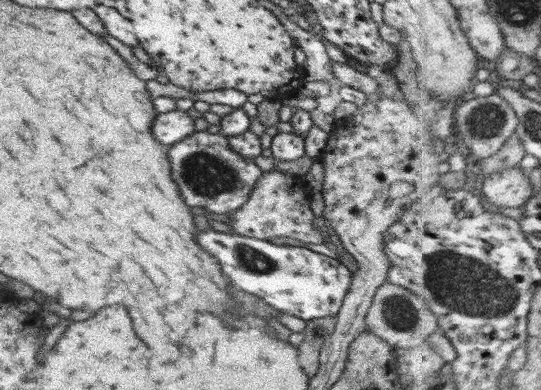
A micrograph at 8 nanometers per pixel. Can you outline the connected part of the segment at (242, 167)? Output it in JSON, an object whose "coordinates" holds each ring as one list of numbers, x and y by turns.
{"coordinates":[[196,131,169,147,168,160,184,202,190,207,203,207,212,213,236,213,248,201,250,193,265,173,254,159,234,152,229,138,222,133]]}

